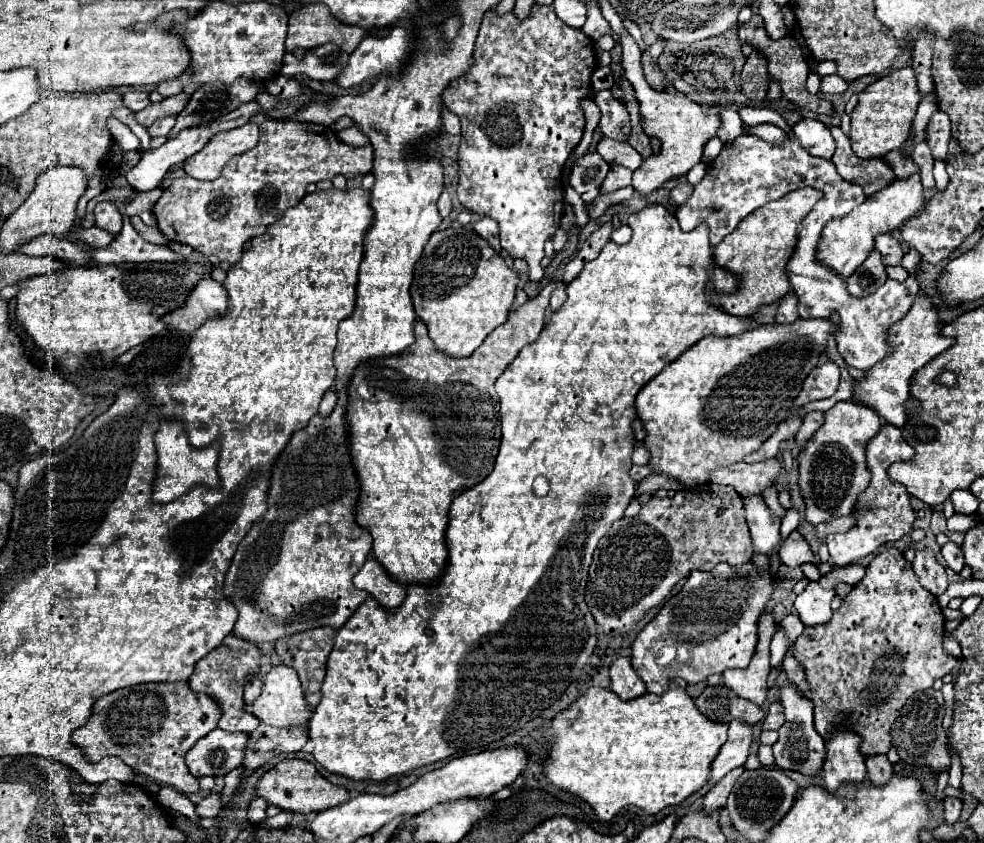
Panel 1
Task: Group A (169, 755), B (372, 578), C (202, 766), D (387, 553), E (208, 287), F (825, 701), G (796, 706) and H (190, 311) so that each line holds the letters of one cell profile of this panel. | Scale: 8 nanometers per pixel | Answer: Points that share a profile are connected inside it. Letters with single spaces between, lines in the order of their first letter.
A
B
C
D
E H
F
G

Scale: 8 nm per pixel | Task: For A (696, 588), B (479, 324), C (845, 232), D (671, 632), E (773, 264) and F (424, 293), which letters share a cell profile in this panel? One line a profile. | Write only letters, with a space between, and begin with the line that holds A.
A D
B F
C
E

